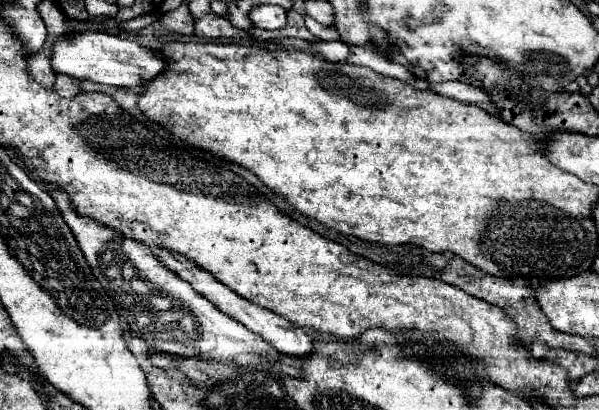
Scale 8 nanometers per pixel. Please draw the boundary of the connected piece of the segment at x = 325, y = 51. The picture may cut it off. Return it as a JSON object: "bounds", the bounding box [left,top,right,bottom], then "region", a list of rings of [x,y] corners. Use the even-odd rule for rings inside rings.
{"bounds":[313,41,349,61],"region":[[[321,41],[313,43],[313,47],[327,61],[345,61],[349,57],[349,47],[341,41]]]}

